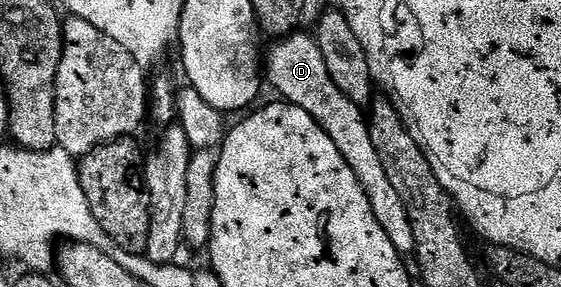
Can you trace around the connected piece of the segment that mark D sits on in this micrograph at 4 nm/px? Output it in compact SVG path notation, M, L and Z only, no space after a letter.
M293 33L277 38L273 42L276 44L269 51L267 48L267 82L268 79L272 82L272 87L280 94L277 96L281 100L293 103L298 109L306 109L306 113L310 113L310 117L314 117L314 121L318 121L318 125L322 125L322 129L326 129L330 141L334 141L334 145L338 145L338 153L342 153L342 157L346 157L346 165L350 165L350 169L354 169L354 177L358 177L358 181L378 217L378 225L382 225L382 229L386 229L386 237L390 237L390 245L394 245L394 249L402 257L411 256L416 250L416 238L414 237L414 229L410 225L408 206L404 204L404 198L394 185L388 167L382 165L382 157L378 153L378 149L374 149L374 141L370 137L369 120L362 108L352 101L346 93L342 93L342 89L338 89L338 85L334 83L334 77L330 77L330 69L326 69L326 60L322 57L322 49L316 44L315 38L311 34L304 34Z

